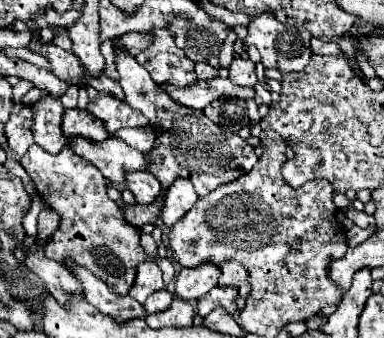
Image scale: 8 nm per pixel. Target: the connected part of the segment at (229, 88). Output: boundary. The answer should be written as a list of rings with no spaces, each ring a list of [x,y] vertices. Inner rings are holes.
[[[220,76],[210,80],[196,80],[192,86],[186,86],[186,88],[176,88],[172,84],[162,84],[160,88],[174,102],[192,110],[202,110],[204,106],[208,106],[212,100],[218,100],[218,98],[230,98],[230,96],[240,96],[244,100],[254,98],[254,88],[240,88]]]

